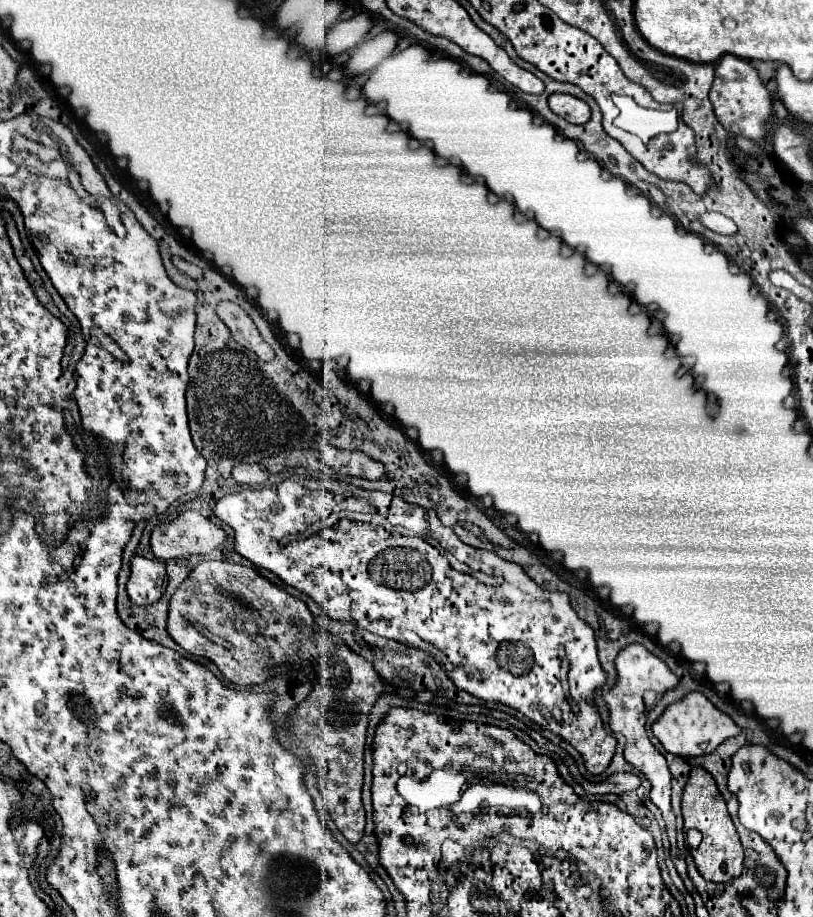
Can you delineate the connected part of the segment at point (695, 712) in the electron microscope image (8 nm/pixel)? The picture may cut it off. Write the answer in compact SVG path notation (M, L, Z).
M691 692L681 702L675 702L665 710L665 714L653 724L653 734L669 754L687 758L713 752L727 738L739 736L741 728L725 712L719 712L703 694Z

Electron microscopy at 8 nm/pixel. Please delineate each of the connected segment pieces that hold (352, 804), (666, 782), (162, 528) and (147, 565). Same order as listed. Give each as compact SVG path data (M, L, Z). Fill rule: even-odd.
M221 560L197 564L171 598L167 630L181 648L209 658L233 684L263 684L289 668L307 674L313 692L289 712L289 736L313 758L319 790L339 832L357 844L365 828L361 786L369 712L379 694L395 688L381 682L373 664L353 654L341 638L333 640L327 630L319 630L303 600L289 596L251 566Z
M631 644L625 650L619 652L617 660L617 684L609 690L603 692L603 698L609 706L611 712L611 730L619 732L625 738L625 760L635 766L637 770L641 770L647 780L651 782L651 802L661 810L665 824L675 824L675 814L671 810L671 772L667 770L667 762L663 758L663 754L651 744L647 730L645 730L645 722L647 722L647 704L645 704L645 694L653 692L657 694L657 698L661 698L665 694L665 690L671 690L677 686L679 678L667 668L667 664L663 660L659 660L657 656L653 656L645 646L641 644Z
M183 512L169 524L159 524L151 532L151 552L159 560L183 558L187 554L207 554L225 542L223 528L209 522L199 512Z
M143 556L131 558L131 576L127 582L127 594L133 604L147 606L161 598L166 588L166 569L162 561Z

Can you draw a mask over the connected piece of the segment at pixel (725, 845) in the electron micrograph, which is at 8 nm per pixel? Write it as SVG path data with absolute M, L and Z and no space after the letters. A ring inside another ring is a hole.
M693 768L687 780L687 786L683 792L683 820L685 820L685 830L695 828L703 836L699 848L693 850L693 858L699 874L705 880L715 884L723 884L733 878L739 878L743 870L743 848L741 848L737 830L733 826L733 820L727 812L725 800L717 790L713 776L703 768Z

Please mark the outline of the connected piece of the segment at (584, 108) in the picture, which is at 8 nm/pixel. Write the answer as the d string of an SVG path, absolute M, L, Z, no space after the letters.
M553 94L549 98L549 108L571 124L585 124L591 118L589 106L571 94Z

